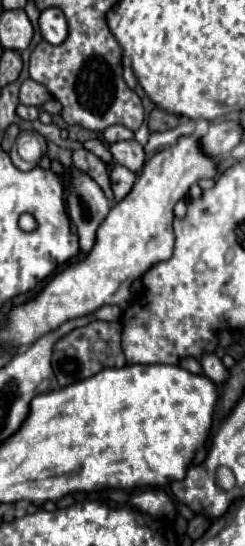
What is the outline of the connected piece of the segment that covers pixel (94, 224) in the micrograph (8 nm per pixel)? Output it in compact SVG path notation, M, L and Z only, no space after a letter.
M71 169L69 189L67 189L67 211L77 227L81 251L91 251L95 243L95 231L111 209L103 189L79 169Z

